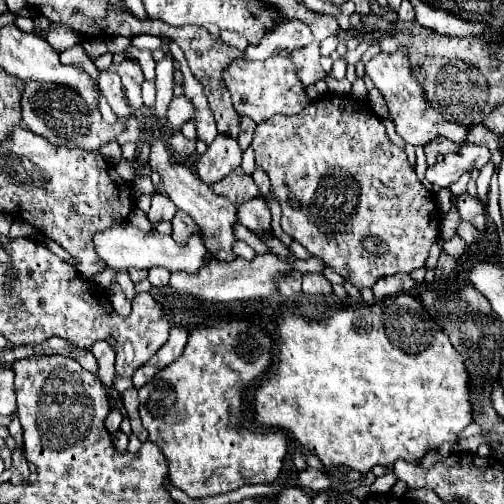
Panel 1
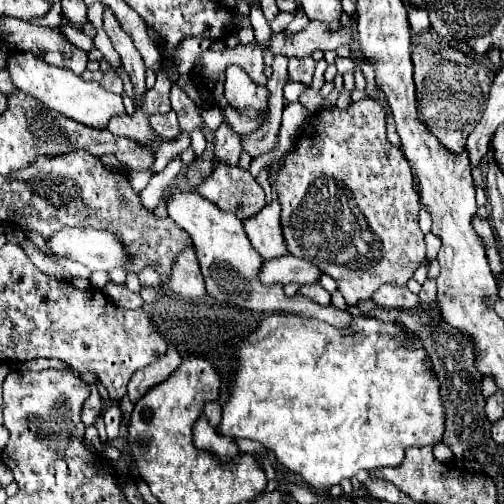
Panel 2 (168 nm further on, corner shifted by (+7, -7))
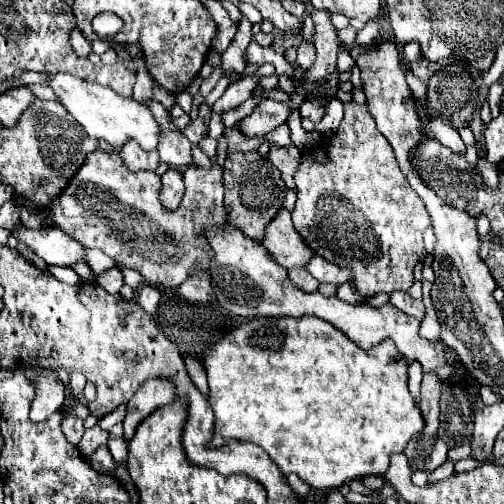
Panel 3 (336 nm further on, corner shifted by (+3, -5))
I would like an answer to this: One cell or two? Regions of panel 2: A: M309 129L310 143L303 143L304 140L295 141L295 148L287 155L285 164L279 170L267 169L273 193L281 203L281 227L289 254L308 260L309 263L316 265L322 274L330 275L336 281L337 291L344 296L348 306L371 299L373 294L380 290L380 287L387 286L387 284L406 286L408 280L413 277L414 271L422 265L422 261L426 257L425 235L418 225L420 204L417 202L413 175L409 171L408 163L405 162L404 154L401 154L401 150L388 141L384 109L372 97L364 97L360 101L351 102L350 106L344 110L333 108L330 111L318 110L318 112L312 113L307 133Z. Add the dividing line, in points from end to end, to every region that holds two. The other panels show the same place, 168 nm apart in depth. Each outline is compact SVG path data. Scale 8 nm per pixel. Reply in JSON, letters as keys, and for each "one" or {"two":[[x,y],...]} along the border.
{"A":"one"}

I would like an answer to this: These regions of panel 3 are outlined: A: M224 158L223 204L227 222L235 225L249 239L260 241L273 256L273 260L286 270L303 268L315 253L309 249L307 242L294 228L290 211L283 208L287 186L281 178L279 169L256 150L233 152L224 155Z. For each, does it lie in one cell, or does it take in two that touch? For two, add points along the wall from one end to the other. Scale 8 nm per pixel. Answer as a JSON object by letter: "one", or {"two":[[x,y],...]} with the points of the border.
{"A":{"two":[[283,208],[267,224],[261,242]]}}

